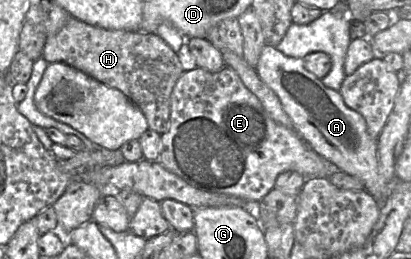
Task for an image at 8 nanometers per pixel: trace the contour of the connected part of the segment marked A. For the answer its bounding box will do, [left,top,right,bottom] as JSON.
[255,45,386,204]

